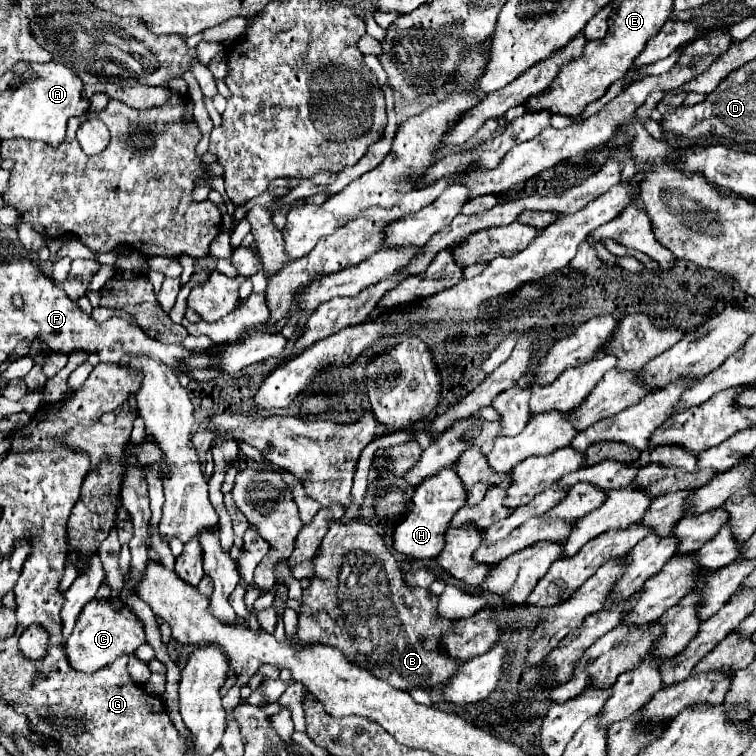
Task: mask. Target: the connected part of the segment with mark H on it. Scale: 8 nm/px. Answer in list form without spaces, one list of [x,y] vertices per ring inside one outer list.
[[[452,467],[440,471],[434,477],[428,477],[420,487],[416,487],[408,515],[404,515],[392,529],[392,547],[410,559],[434,559],[444,547],[444,533],[448,529],[448,523],[456,511],[464,507],[464,499],[466,491]]]

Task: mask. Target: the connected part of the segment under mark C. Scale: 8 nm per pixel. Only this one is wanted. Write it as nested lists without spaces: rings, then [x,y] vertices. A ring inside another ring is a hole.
[[[94,599],[84,607],[72,635],[66,639],[66,657],[76,671],[94,673],[110,665],[116,657],[134,653],[142,643],[146,643],[144,623],[128,607],[124,607],[122,611],[114,611],[110,601],[100,603]]]

